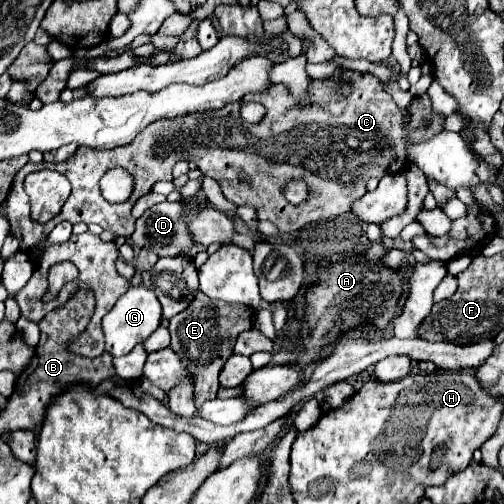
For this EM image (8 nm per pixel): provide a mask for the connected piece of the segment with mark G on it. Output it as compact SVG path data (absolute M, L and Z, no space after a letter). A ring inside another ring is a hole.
M132 285L118 299L114 309L108 311L102 319L106 351L112 357L122 357L122 355L130 353L134 345L142 343L144 339L148 339L148 335L152 335L152 331L156 331L156 327L160 325L160 319L162 319L162 311L160 311L160 301L156 299L156 295L152 295L152 291L148 291L148 287L144 287L144 285Z

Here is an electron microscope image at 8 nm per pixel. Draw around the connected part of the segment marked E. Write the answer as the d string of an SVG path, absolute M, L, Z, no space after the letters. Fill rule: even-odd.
M198 293L196 299L186 307L180 315L170 319L170 347L184 359L184 365L192 369L194 377L194 403L196 409L200 409L200 403L216 399L216 391L220 389L218 375L224 367L224 363L234 353L234 341L238 333L252 327L254 309L240 307L236 303L220 303L214 299L208 299L204 293ZM214 345L214 353L210 353L210 347Z

